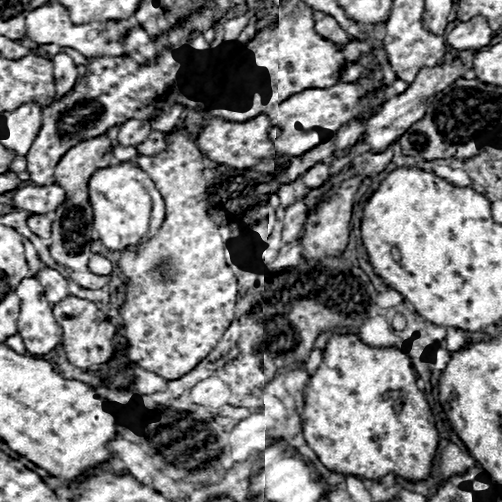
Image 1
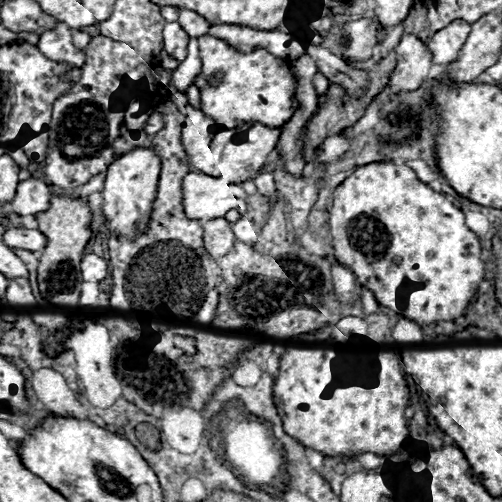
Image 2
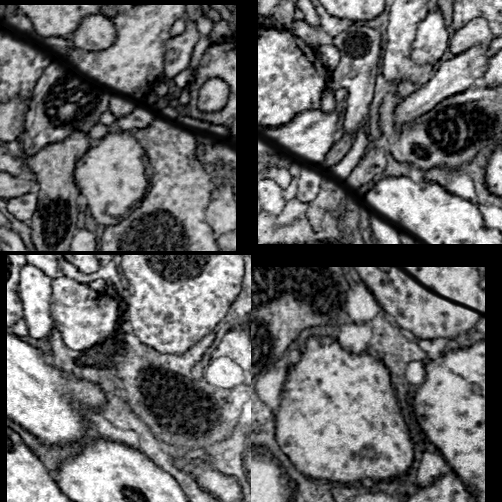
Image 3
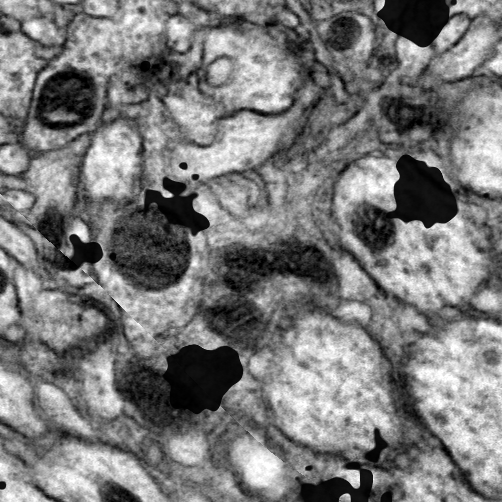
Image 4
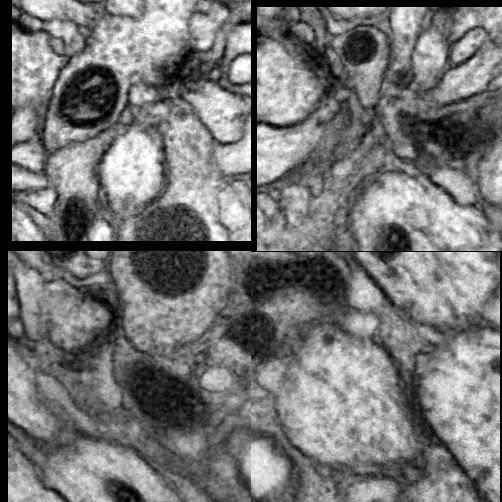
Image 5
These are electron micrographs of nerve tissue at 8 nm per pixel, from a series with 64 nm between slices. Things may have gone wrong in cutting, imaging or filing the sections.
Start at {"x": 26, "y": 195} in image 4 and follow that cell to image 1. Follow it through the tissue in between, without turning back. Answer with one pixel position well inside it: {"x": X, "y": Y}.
{"x": 40, "y": 225}

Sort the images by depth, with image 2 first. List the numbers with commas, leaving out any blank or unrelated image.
2, 4, 5, 3, 1

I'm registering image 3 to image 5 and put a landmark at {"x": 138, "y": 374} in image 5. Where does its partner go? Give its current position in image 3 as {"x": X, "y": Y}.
{"x": 143, "y": 369}

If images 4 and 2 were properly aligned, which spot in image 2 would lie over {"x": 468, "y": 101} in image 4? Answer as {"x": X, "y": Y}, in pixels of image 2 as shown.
{"x": 469, "y": 108}

